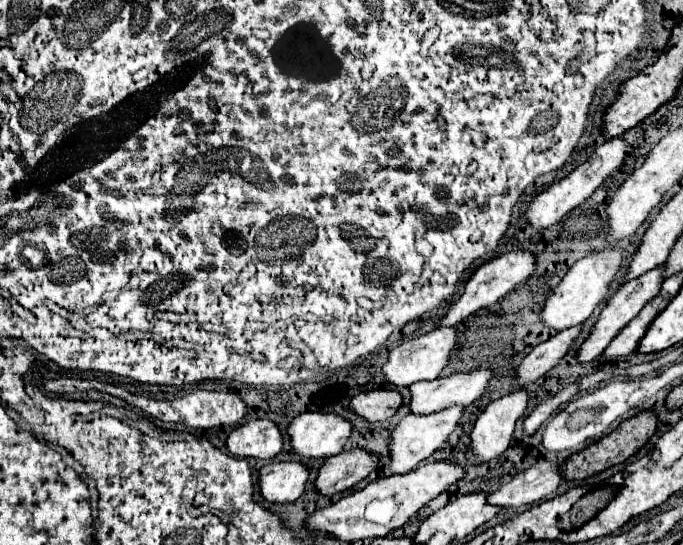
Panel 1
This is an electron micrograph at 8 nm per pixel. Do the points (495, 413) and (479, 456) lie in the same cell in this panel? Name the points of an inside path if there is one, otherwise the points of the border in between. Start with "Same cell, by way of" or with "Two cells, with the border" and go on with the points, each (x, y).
Same cell, by way of (489, 435)

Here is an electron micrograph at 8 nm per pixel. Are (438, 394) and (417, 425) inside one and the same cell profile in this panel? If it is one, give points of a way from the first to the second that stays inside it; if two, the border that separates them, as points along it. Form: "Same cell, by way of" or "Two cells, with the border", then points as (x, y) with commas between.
Two cells, with the border (412, 413), (426, 415), (431, 414), (433, 411), (449, 408), (453, 405), (467, 405), (469, 407)

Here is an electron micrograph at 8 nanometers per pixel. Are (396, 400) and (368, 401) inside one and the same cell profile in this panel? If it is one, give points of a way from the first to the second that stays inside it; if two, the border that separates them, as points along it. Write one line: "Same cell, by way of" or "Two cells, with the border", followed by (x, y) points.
Same cell, by way of (382, 400)

